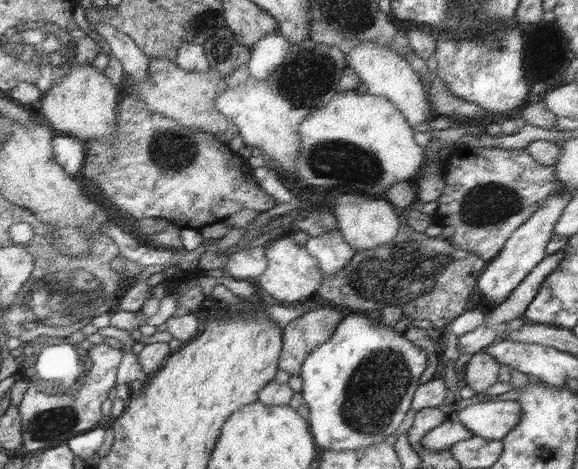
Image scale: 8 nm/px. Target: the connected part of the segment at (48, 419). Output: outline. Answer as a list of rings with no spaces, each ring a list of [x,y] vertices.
[[[106,344],[91,345],[88,356],[92,362],[87,365],[86,375],[81,377],[84,383],[72,388],[68,393],[48,395],[38,391],[36,383],[30,383],[30,387],[24,393],[24,397],[18,406],[22,417],[23,447],[29,452],[43,452],[52,447],[58,447],[79,433],[86,433],[98,425],[102,419],[102,403],[108,399],[110,389],[117,381],[117,370],[121,363],[124,351],[114,349]]]

